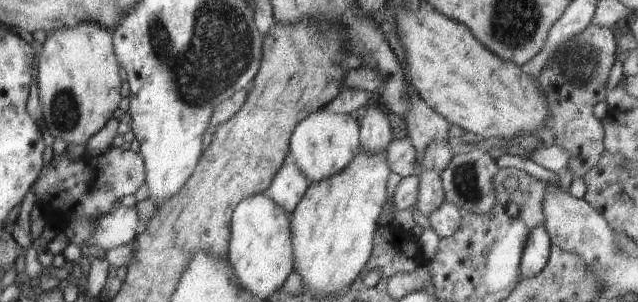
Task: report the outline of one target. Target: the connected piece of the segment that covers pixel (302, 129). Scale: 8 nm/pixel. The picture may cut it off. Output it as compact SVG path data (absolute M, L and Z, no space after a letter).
M326 107L307 115L291 135L290 153L303 176L310 183L319 183L343 171L359 153L360 124L353 115L339 115Z

